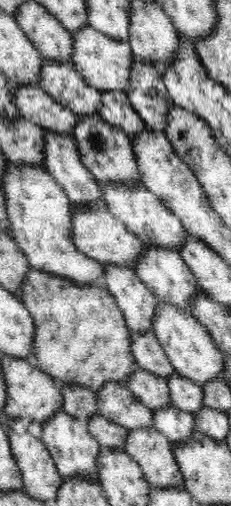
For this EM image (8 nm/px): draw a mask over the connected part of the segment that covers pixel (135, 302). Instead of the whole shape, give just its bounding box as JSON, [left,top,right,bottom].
[101,264,158,335]

